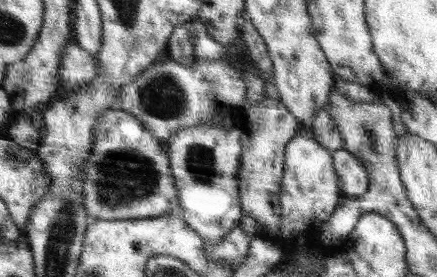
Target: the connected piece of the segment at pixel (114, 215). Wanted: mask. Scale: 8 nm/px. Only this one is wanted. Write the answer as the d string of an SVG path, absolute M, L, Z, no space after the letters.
M118 108L98 117L92 153L84 175L82 206L91 221L145 220L181 212L166 148L142 122Z

